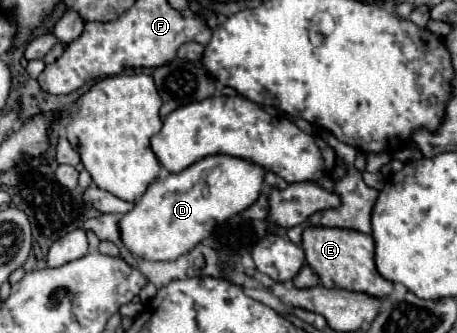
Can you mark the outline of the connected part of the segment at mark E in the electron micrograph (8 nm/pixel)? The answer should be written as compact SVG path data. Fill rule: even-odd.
M309 227L303 231L305 259L315 269L323 287L337 287L355 293L367 293L375 299L385 299L393 293L393 283L383 279L375 269L375 243L371 235L351 229Z

